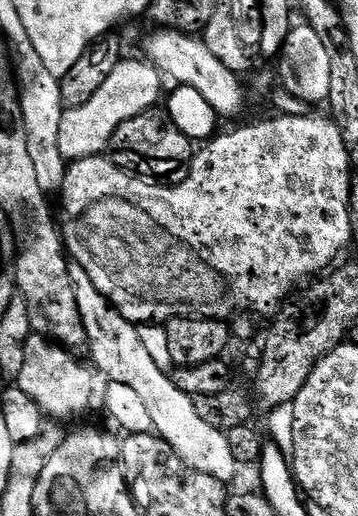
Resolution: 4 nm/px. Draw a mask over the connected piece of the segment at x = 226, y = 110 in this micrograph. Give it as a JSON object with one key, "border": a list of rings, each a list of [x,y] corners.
{"border":[[[171,28],[153,30],[145,40],[144,55],[162,77],[169,76],[182,88],[199,90],[203,98],[215,111],[218,117],[237,116],[245,108],[245,92],[241,89],[242,77],[236,72],[227,70],[211,50],[207,50],[204,39],[187,32],[175,32]]]}

